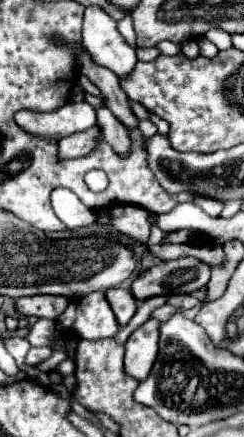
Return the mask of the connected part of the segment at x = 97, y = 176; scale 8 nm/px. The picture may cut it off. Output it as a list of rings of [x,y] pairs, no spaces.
[[[91,171],[85,175],[85,183],[93,191],[103,191],[107,187],[107,177],[103,171]]]

